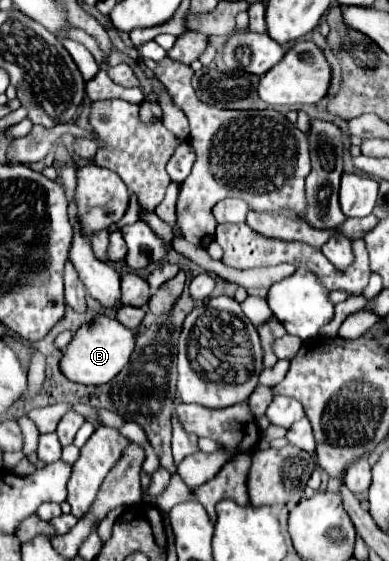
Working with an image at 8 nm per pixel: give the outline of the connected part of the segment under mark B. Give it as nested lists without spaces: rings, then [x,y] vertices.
[[[96,316],[92,322],[82,324],[78,328],[72,342],[64,350],[60,370],[72,382],[100,386],[110,382],[126,366],[130,354],[134,352],[134,346],[136,346],[136,334],[130,328],[122,326],[114,316]]]

